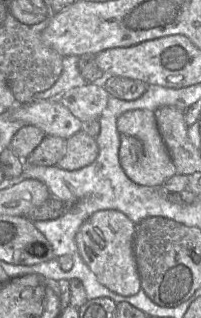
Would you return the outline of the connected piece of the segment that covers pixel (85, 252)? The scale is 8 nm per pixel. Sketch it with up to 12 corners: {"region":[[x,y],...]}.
{"region":[[100,210],[75,235],[97,280],[121,296],[141,289],[135,224]]}

